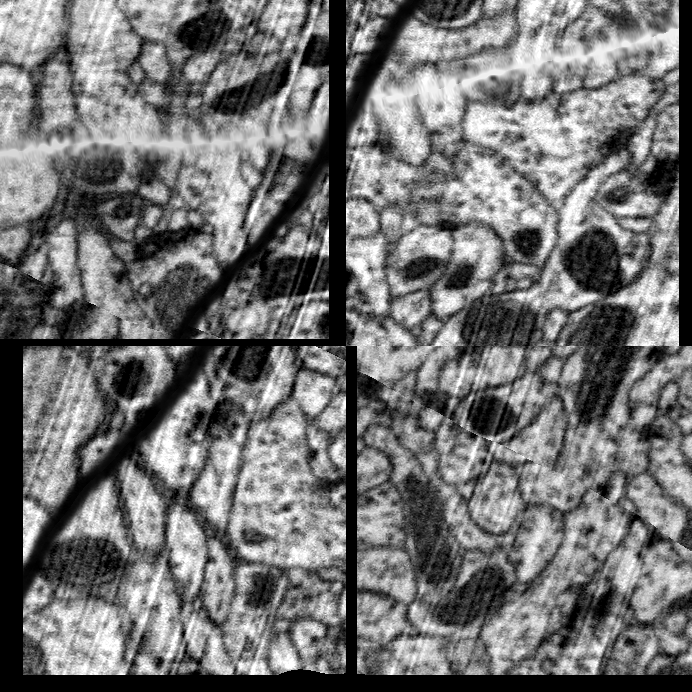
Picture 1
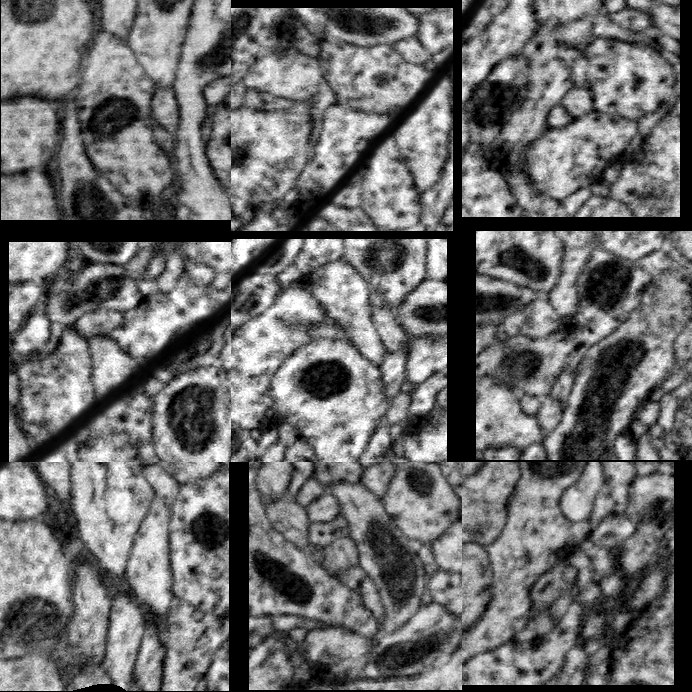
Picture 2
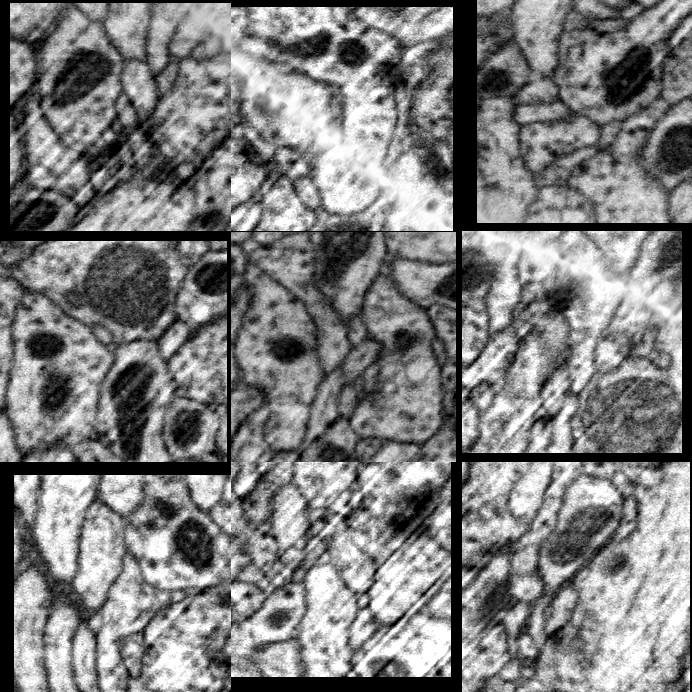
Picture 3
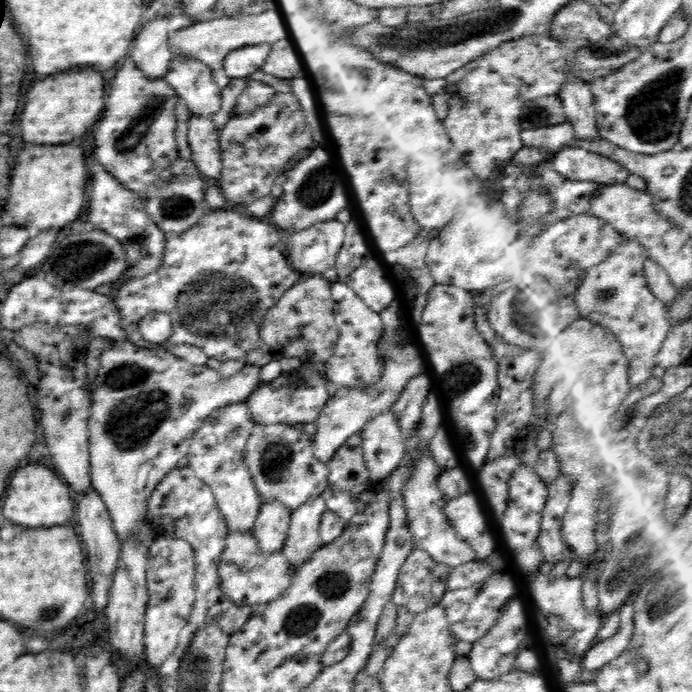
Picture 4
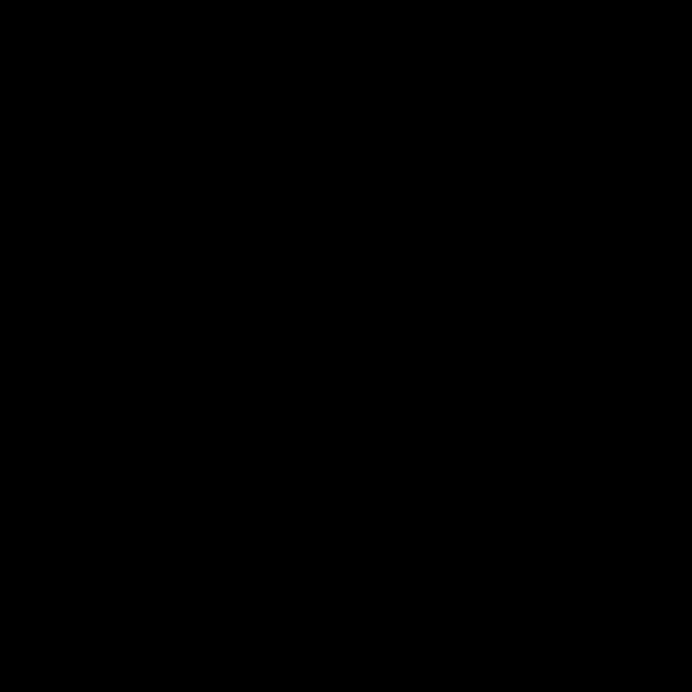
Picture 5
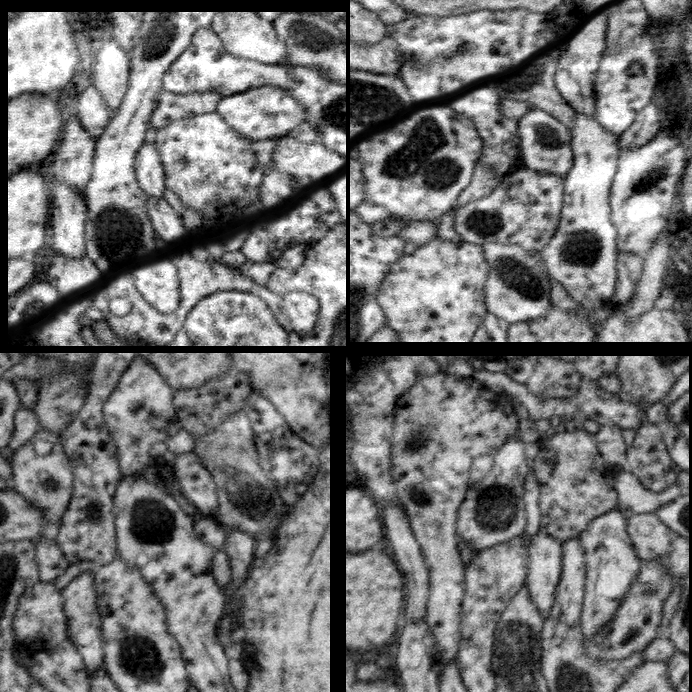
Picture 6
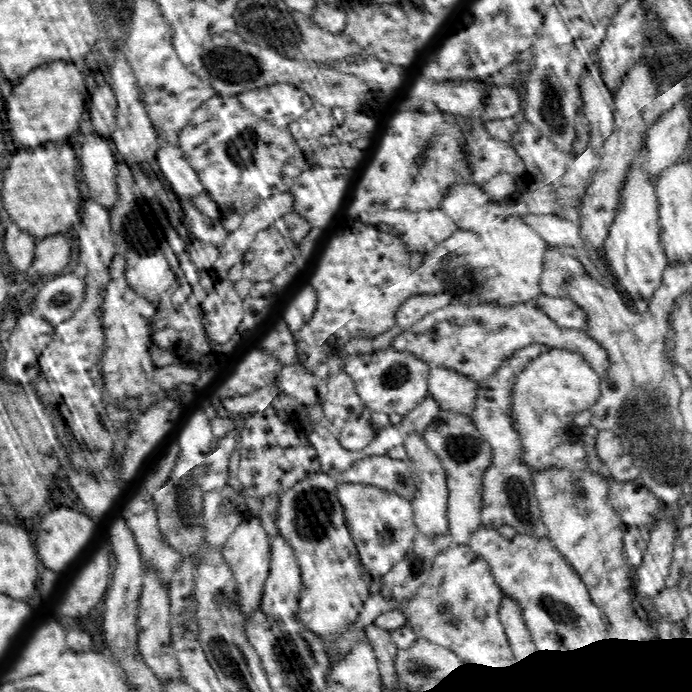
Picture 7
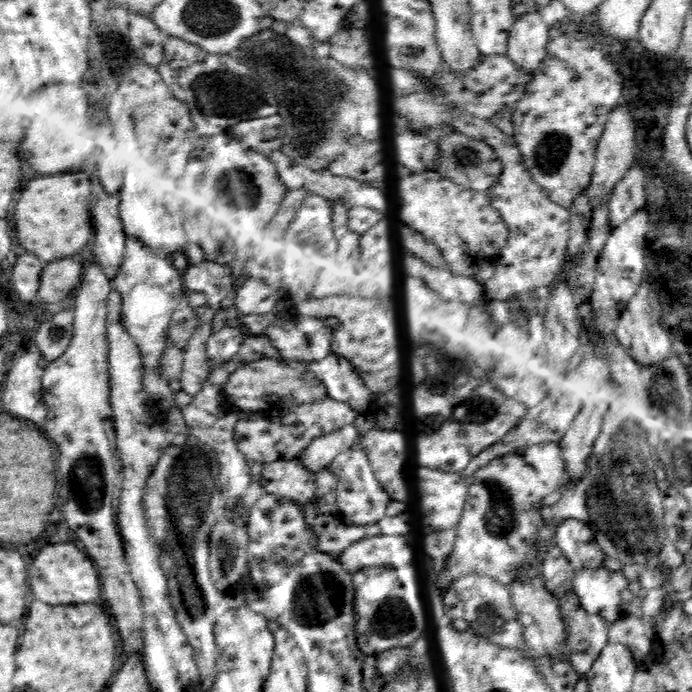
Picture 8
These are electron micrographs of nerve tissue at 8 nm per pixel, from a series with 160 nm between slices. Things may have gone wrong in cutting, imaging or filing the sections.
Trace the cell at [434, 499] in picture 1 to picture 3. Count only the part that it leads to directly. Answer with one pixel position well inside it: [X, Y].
[290, 513]

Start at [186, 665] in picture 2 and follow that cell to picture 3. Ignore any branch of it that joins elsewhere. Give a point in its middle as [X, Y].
[131, 602]

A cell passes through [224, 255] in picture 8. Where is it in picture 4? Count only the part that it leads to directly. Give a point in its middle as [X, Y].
[194, 80]

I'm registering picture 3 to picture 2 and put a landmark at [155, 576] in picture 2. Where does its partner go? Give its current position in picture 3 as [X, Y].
[105, 547]

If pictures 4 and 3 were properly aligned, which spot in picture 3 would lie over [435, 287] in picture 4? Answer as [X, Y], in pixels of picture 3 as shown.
[378, 252]

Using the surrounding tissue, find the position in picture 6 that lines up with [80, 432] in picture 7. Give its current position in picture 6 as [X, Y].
[367, 417]

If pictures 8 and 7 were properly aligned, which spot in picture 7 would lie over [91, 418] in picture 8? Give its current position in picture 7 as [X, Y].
[94, 383]

